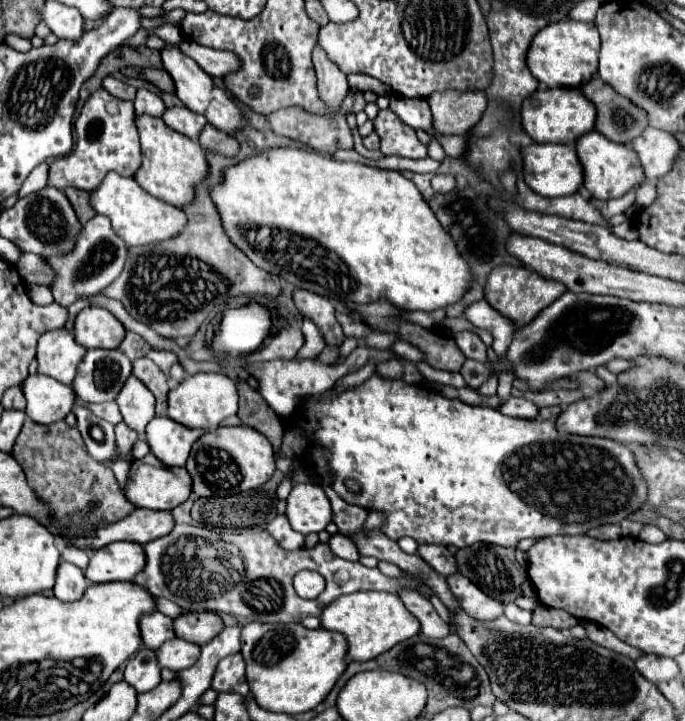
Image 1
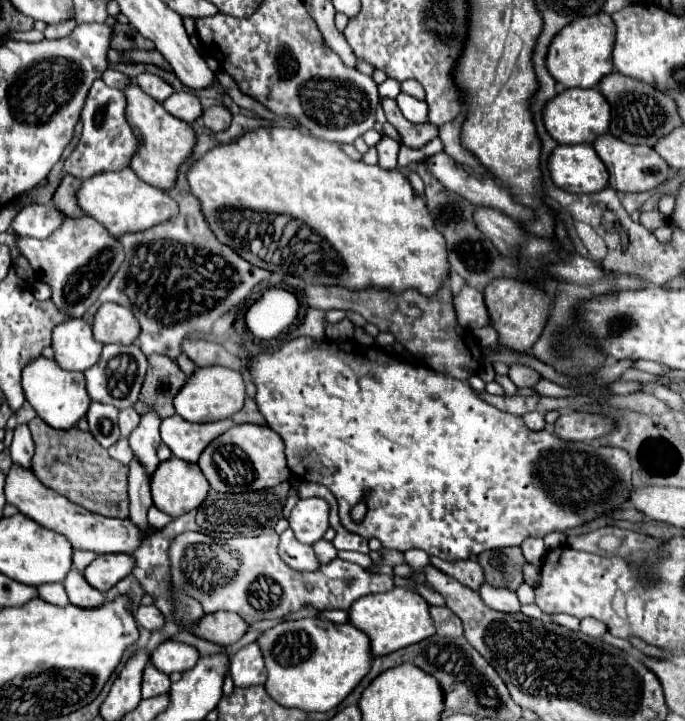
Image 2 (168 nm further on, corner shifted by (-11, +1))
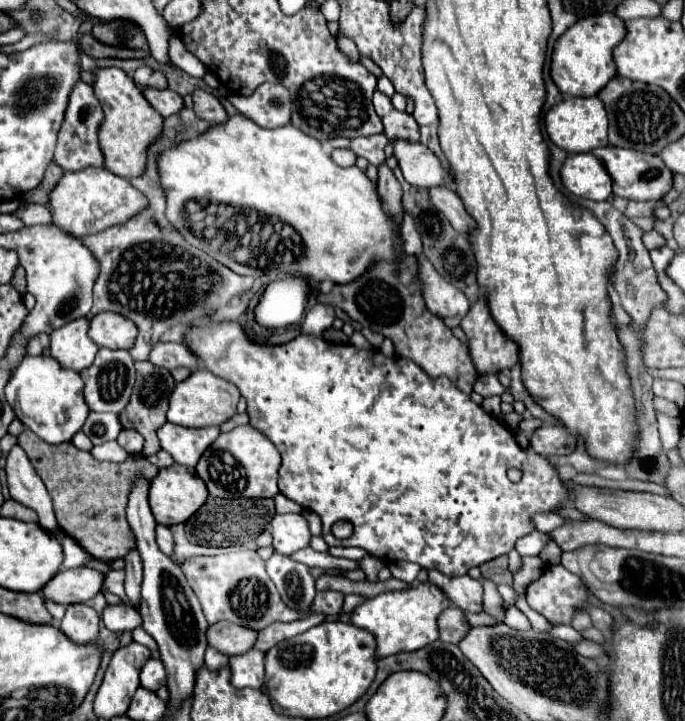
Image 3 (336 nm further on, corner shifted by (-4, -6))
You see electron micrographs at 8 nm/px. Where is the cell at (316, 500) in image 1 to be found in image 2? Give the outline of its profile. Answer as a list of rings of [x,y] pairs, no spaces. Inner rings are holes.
[[[300,498],[292,508],[288,524],[302,544],[318,542],[328,530],[328,504],[322,498]]]

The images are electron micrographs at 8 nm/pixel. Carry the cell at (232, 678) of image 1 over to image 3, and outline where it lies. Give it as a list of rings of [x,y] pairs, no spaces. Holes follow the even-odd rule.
[[[249,649],[243,655],[229,657],[233,687],[261,689],[261,685],[263,685],[263,657],[265,657],[265,653],[255,651],[255,649]]]

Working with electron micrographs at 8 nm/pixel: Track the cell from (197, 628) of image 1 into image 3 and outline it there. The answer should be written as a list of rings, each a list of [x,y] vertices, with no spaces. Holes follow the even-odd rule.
[[[219,621],[215,625],[209,625],[207,629],[207,643],[209,647],[217,649],[219,653],[233,657],[249,651],[257,639],[257,631],[241,627],[237,623]]]

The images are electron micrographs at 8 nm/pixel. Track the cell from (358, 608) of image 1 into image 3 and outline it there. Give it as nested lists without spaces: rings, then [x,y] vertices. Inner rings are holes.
[[[413,583],[407,591],[387,591],[367,599],[351,613],[351,623],[375,637],[375,655],[389,657],[403,651],[417,651],[437,641],[437,615],[449,607],[449,599],[431,583]]]

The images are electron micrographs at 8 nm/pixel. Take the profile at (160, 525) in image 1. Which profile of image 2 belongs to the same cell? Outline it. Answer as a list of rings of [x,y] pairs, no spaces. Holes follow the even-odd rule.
[[[12,466],[10,474],[6,476],[6,500],[10,504],[14,504],[22,514],[26,514],[28,518],[32,518],[34,522],[64,534],[70,542],[72,548],[76,550],[92,550],[98,554],[116,554],[116,552],[126,552],[130,554],[132,550],[136,550],[142,542],[140,542],[140,530],[136,530],[136,526],[132,526],[132,522],[120,520],[120,518],[106,518],[94,512],[88,512],[86,508],[70,502],[68,498],[56,494],[54,490],[46,488],[32,470],[20,470],[20,466]]]

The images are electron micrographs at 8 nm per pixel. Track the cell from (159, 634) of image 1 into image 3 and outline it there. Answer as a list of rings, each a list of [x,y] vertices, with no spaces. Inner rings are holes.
[[[107,605],[103,611],[103,623],[111,631],[133,631],[141,627],[141,615],[131,605]]]

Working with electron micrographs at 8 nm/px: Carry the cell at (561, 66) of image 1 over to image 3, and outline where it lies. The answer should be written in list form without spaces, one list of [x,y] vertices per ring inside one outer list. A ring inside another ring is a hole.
[[[613,13],[585,17],[571,25],[555,43],[551,57],[551,79],[563,95],[591,97],[597,95],[611,77],[615,77],[615,63],[611,57],[613,47],[623,39],[625,25]]]

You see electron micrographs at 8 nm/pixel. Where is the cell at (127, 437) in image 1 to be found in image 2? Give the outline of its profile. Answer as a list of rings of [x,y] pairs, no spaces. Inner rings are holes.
[[[130,462],[130,518],[134,522],[134,526],[142,532],[146,532],[148,526],[148,518],[146,512],[152,506],[152,498],[150,498],[150,482],[148,478],[144,478],[144,470],[140,470],[140,462]]]

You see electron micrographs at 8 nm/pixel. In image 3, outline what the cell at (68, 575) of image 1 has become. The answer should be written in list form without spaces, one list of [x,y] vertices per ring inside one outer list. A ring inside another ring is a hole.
[[[77,603],[67,605],[65,617],[61,621],[61,631],[67,633],[75,643],[91,643],[99,637],[99,615],[93,607]]]

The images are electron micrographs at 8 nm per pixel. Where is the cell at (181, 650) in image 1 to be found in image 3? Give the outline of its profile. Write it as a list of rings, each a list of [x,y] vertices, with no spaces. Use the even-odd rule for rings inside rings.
[[[151,657],[143,665],[143,669],[141,669],[141,685],[151,689],[151,691],[157,691],[161,685],[165,685],[165,667],[161,665],[161,659]]]

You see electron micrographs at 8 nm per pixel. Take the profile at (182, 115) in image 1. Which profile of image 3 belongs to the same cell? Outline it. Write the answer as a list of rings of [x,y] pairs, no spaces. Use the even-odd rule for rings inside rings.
[[[147,89],[145,91],[145,99],[151,103],[153,109],[157,109],[163,117],[171,117],[177,115],[183,109],[183,97],[171,89],[165,91],[155,91],[155,89]]]

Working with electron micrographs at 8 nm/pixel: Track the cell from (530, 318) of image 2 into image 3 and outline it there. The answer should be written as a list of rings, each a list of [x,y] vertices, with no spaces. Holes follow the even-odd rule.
[[[487,297],[473,303],[461,321],[461,329],[469,337],[469,353],[481,375],[511,369],[519,361],[519,345],[503,337],[501,327],[489,311]]]

